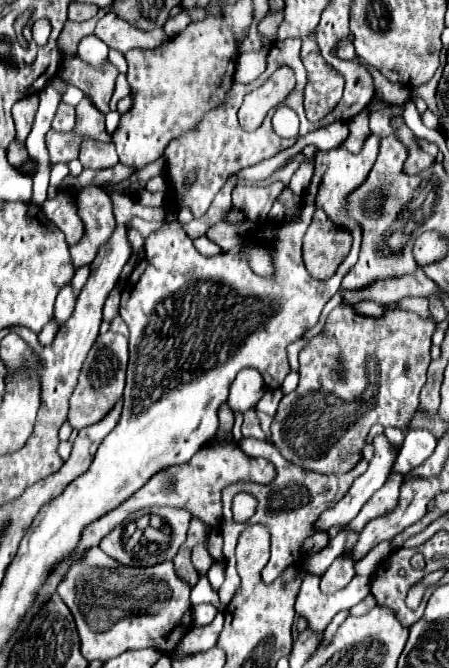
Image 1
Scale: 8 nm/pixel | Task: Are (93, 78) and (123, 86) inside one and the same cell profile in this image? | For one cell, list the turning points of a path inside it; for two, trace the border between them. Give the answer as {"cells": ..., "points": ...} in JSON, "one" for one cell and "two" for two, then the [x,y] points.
{"cells":"two","points":[[110,110],[111,97],[114,93],[117,77],[120,74]]}

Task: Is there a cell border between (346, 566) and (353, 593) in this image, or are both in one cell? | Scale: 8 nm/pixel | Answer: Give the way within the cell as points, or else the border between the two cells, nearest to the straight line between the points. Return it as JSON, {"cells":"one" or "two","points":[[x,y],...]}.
{"cells":"two","points":[[320,578],[320,590],[324,594],[333,594],[337,591],[340,591],[341,589],[344,589],[356,575]]}

